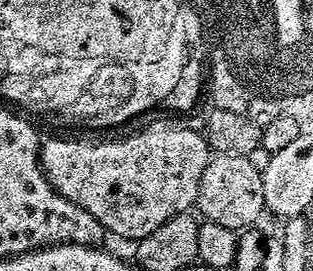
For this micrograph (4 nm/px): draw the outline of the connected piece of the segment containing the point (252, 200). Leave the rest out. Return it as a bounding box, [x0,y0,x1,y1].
[198,153,265,231]

